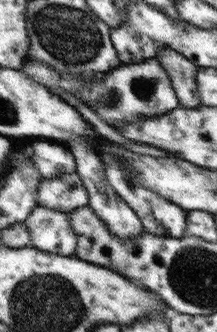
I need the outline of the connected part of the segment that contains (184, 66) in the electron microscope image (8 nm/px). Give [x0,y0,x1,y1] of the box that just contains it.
[155,45,201,109]

